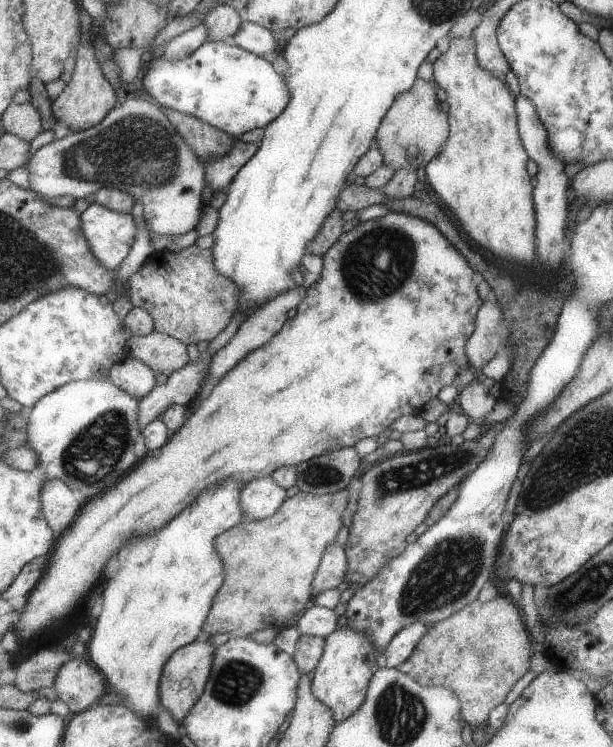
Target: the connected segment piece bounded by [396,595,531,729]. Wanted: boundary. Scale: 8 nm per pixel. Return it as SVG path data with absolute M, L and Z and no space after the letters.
M499 595L485 603L477 600L457 612L457 616L449 616L449 620L441 620L441 624L429 628L412 655L396 670L411 677L420 686L447 686L451 692L457 692L457 696L461 696L461 719L469 728L475 729L488 720L493 709L504 703L507 692L527 672L531 650L527 632L523 630L525 626L521 622L521 614L513 604L505 602Z

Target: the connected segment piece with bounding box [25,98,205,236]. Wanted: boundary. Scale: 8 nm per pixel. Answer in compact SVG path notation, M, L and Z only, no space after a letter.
M129 98L105 116L100 123L79 133L69 133L64 138L41 146L25 167L28 171L30 190L46 198L69 196L91 199L102 187L112 187L131 196L142 207L146 228L155 235L174 236L194 230L199 220L201 198L199 190L205 186L203 166L193 154L193 150L176 132L175 126L167 118L167 112L153 106L143 98Z

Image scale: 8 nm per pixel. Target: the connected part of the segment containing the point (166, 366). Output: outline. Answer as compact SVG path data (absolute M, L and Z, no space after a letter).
M156 331L143 337L131 335L125 347L125 357L141 360L154 374L165 376L189 362L185 345Z

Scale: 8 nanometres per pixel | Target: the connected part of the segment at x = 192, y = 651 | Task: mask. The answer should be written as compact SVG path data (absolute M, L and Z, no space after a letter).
M201 635L184 647L177 648L164 664L160 678L160 700L177 722L180 722L188 709L203 695L204 687L211 675L210 668L215 652L216 648L208 642L205 636Z

